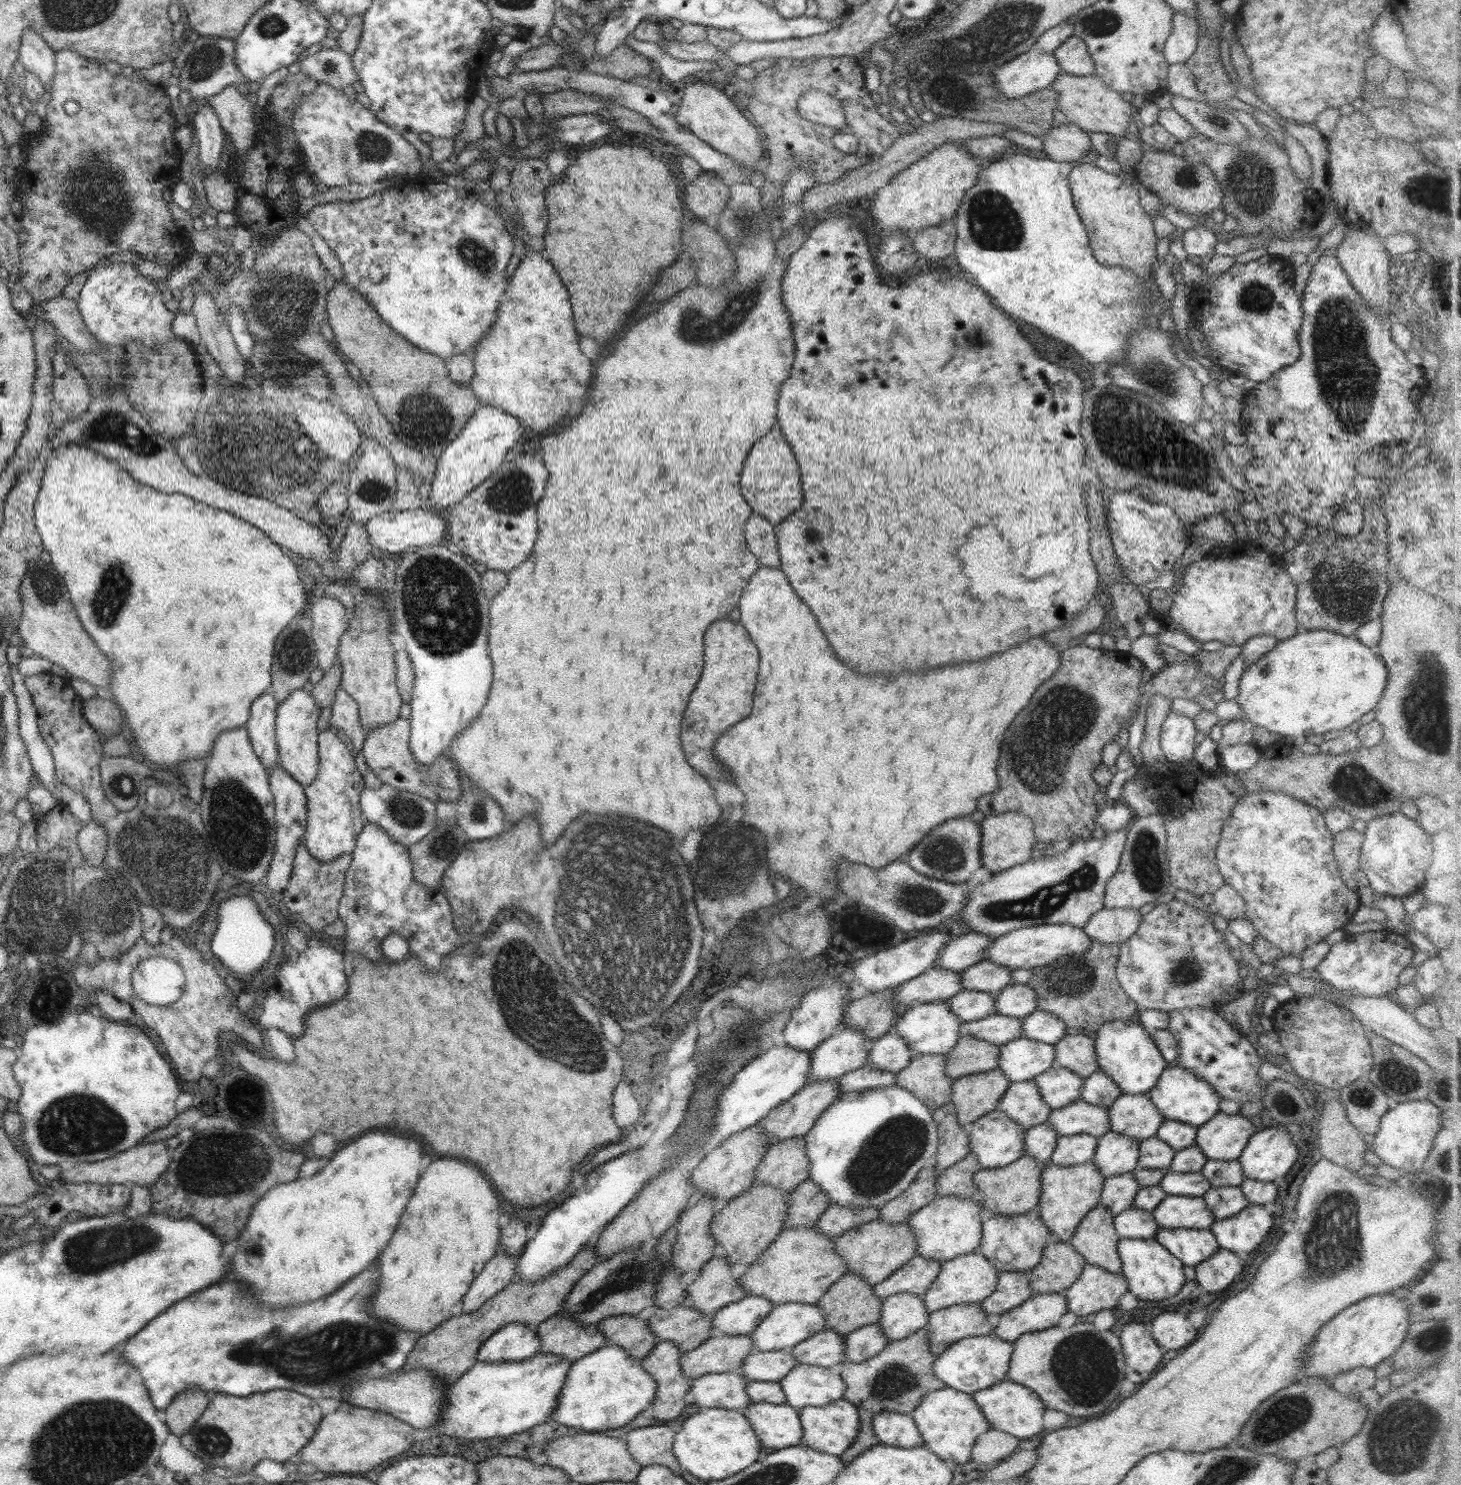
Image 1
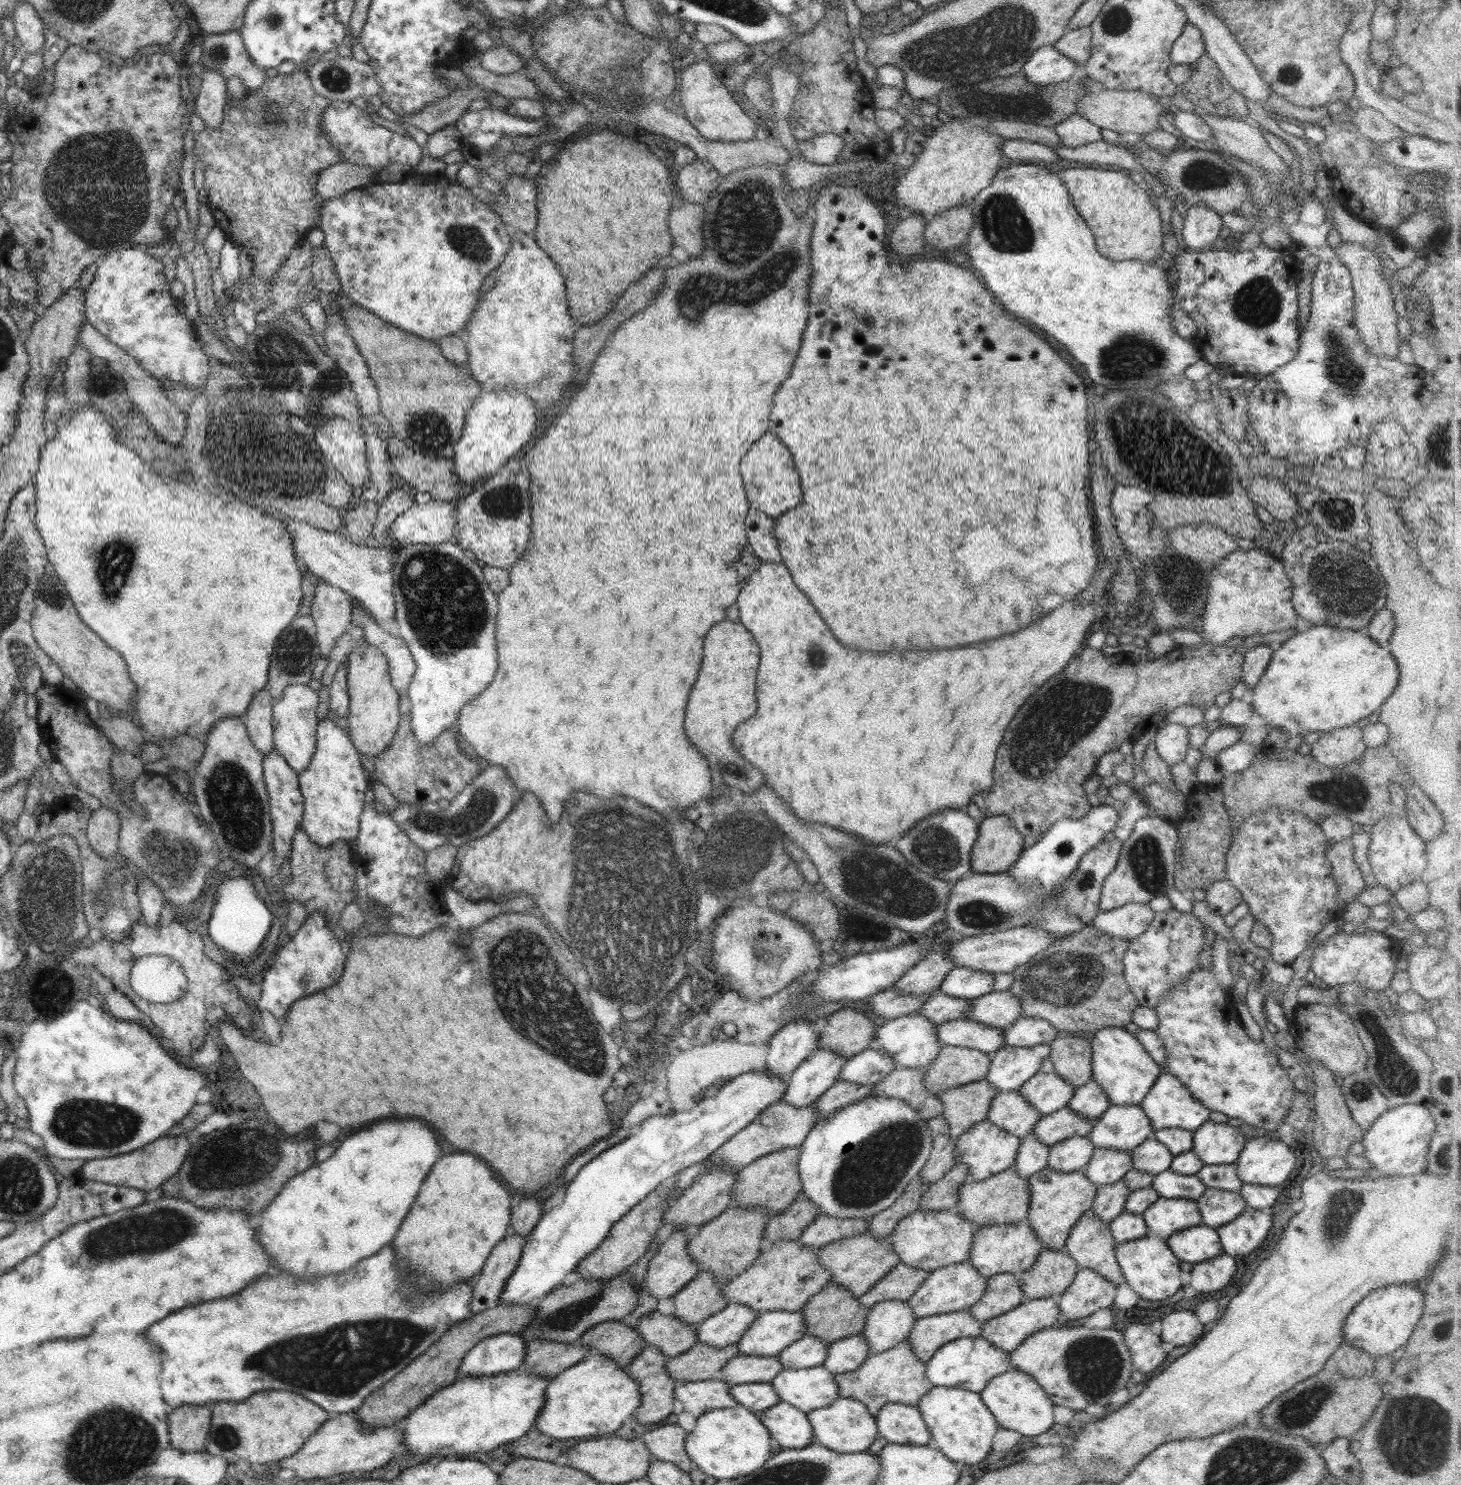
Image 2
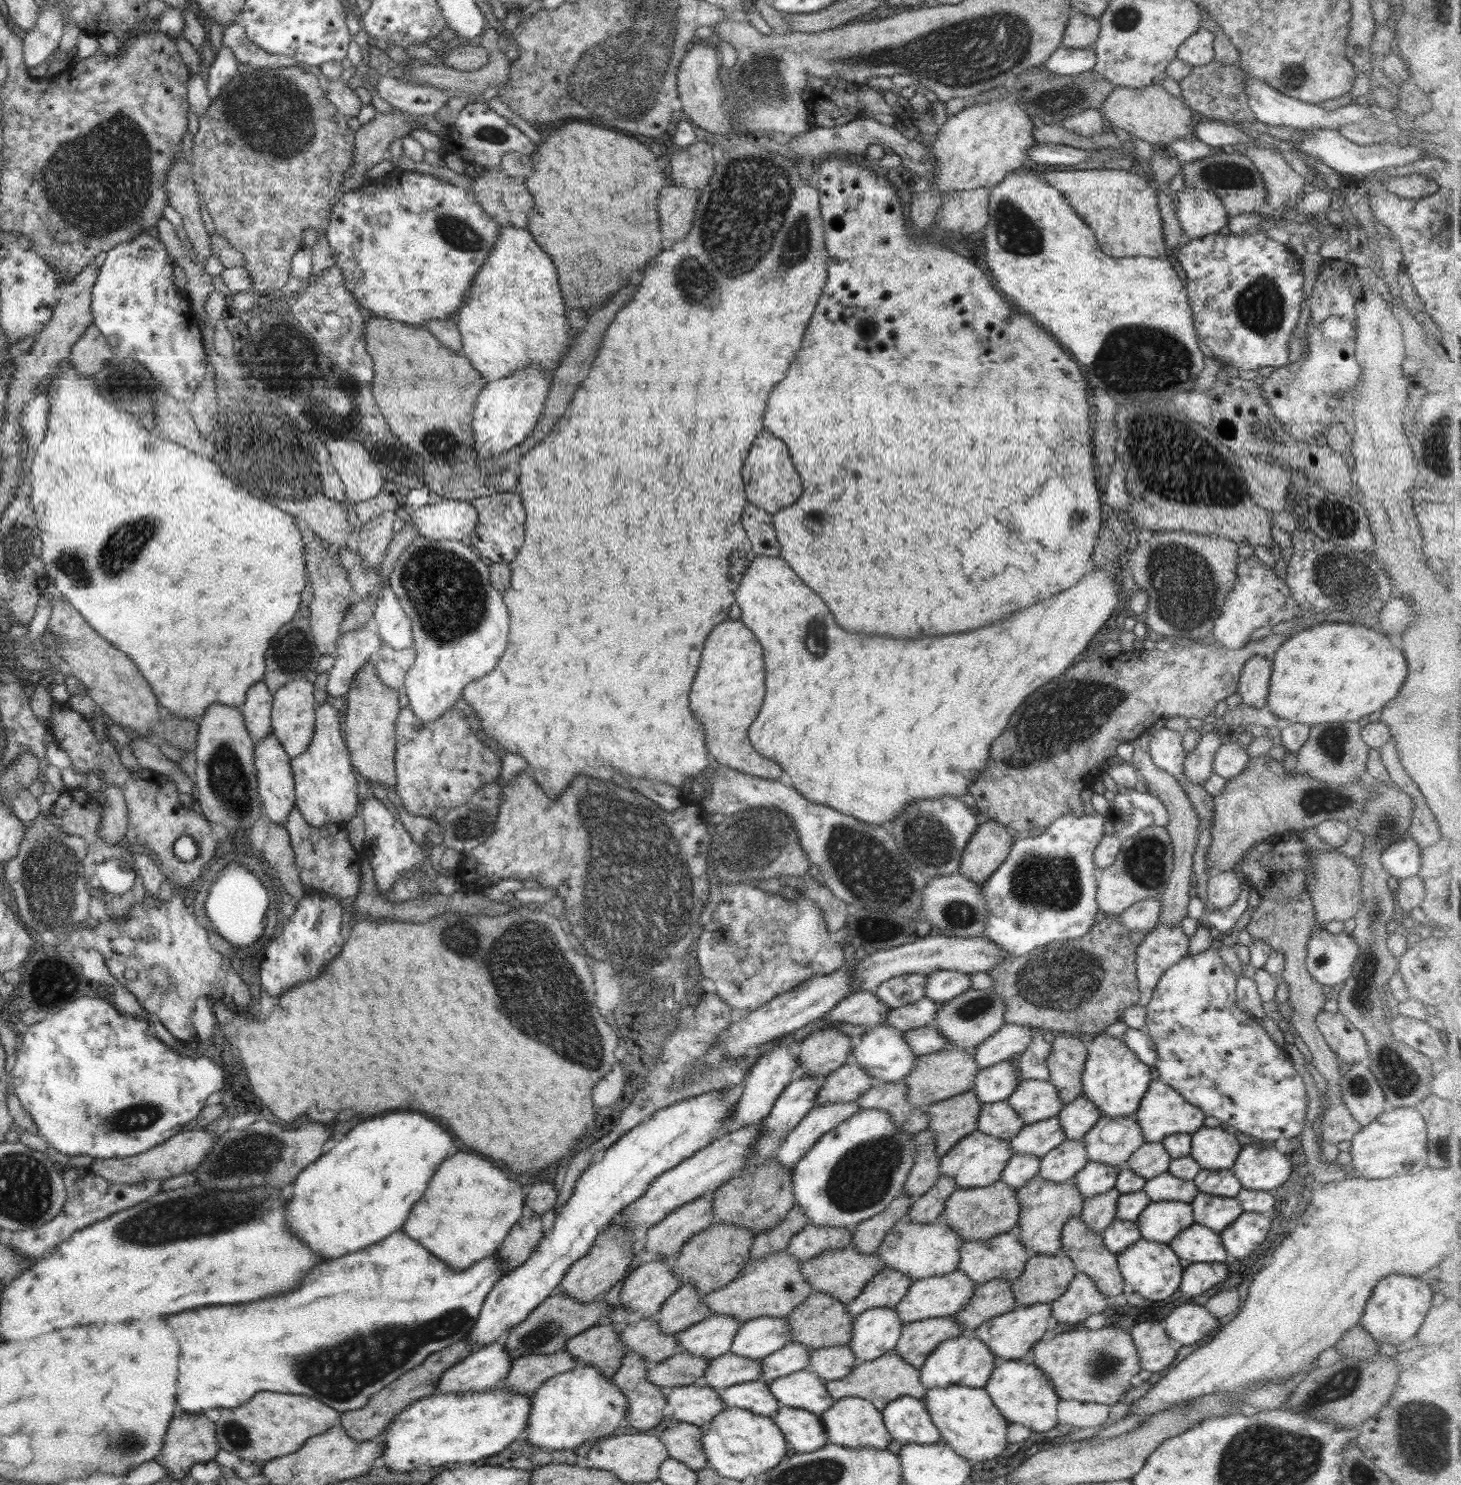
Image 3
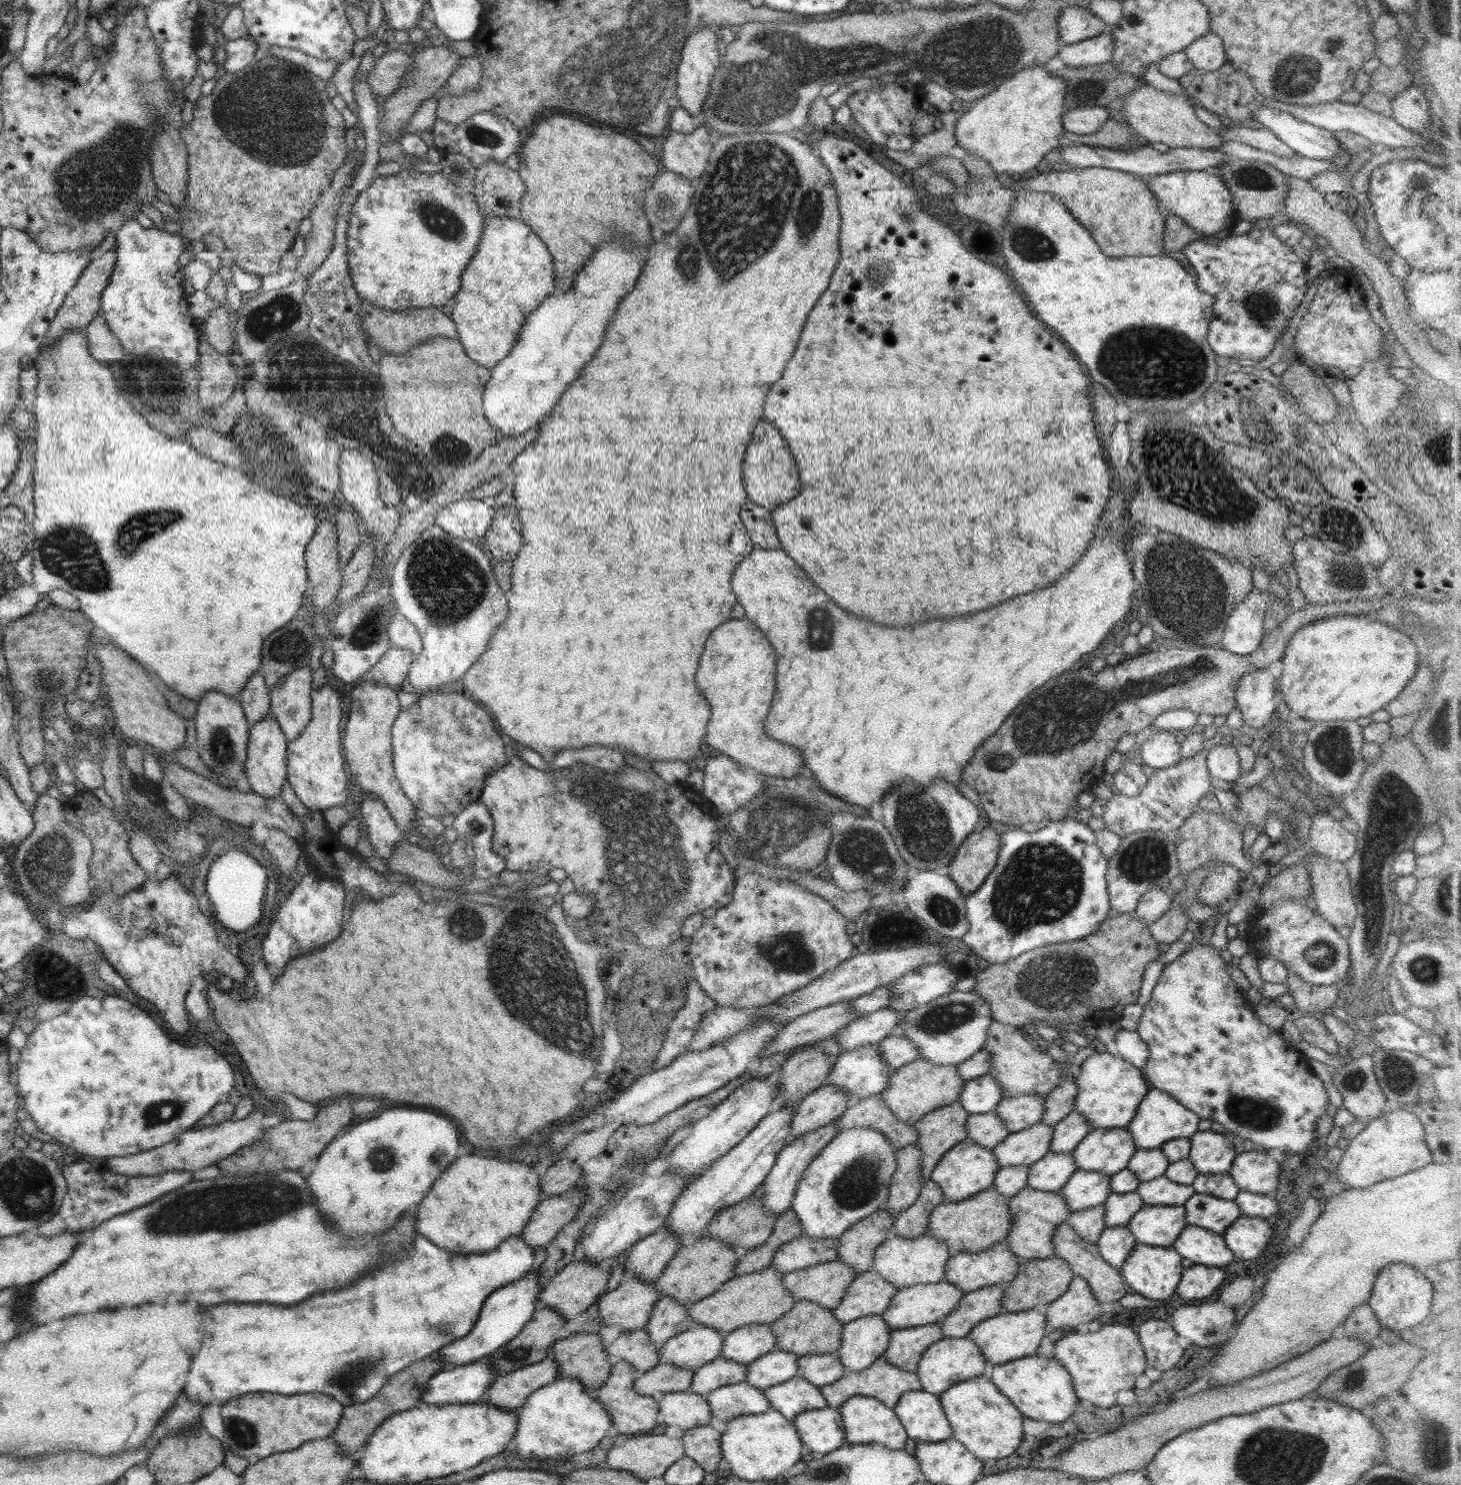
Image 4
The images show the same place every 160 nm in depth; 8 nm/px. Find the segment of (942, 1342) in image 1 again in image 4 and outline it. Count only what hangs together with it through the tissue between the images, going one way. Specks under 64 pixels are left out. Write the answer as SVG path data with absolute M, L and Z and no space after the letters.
M940 1323L893 1329L883 1357L896 1368L914 1373L924 1351L944 1337Z

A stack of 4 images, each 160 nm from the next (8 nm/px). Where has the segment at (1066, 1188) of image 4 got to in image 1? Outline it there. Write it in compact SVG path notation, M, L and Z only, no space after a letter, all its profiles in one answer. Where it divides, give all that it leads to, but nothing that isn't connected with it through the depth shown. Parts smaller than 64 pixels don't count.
M1108 1131L1097 1139L1093 1163L1105 1178L1137 1169L1139 1142L1126 1135Z

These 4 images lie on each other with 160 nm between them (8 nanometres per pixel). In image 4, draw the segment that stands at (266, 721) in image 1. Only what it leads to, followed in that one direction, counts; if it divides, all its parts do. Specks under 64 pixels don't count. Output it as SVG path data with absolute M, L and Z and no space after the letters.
M260 672L254 673L238 694L247 723L251 726L260 722L270 712L271 698L265 678Z

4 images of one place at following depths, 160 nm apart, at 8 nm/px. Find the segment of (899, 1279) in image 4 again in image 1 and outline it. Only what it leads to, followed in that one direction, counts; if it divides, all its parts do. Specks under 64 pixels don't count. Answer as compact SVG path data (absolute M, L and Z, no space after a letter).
M959 1196L934 1197L934 1200L907 1220L917 1240L917 1254L943 1263L958 1256L977 1252L982 1238L979 1213L984 1208L981 1205L980 1202Z

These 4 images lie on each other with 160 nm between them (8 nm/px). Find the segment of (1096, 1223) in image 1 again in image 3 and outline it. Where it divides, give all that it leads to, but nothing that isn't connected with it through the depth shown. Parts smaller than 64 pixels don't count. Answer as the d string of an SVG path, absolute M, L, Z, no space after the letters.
M1072 1217L1065 1222L1062 1229L1060 1253L1073 1260L1078 1272L1088 1275L1098 1287L1098 1290L1107 1297L1118 1296L1123 1293L1126 1282L1123 1280L1117 1265L1117 1255L1112 1254L1103 1243L1102 1234L1090 1228L1080 1217Z

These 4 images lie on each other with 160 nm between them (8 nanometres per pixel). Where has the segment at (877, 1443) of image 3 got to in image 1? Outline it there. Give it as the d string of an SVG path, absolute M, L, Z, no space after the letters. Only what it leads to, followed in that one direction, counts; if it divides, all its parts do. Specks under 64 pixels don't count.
M844 1398L824 1407L799 1409L799 1414L804 1428L800 1446L818 1452L839 1456L860 1434L860 1413Z

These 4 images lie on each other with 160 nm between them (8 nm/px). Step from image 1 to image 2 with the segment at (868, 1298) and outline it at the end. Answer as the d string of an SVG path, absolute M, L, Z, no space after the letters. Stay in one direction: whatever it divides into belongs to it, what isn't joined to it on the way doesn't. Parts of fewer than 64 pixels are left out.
M830 1280L820 1292L811 1296L800 1313L805 1320L808 1335L817 1336L827 1343L833 1343L849 1336L862 1334L866 1324L868 1308L863 1307L860 1301L854 1295L851 1295L849 1290Z

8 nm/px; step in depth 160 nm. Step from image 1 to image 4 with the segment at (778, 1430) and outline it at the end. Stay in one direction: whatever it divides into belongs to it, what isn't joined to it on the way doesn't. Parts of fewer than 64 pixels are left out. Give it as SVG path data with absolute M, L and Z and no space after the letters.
M826 1406L816 1411L802 1412L792 1422L800 1441L816 1455L827 1455L848 1444L844 1421L836 1408Z

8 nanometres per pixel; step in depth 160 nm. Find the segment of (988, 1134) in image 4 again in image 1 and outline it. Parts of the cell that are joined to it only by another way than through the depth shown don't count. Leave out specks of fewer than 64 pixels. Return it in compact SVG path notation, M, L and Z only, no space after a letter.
M1033 1080L1009 1083L998 1109L1024 1130L1046 1123L1051 1113L1050 1106L1044 1102Z

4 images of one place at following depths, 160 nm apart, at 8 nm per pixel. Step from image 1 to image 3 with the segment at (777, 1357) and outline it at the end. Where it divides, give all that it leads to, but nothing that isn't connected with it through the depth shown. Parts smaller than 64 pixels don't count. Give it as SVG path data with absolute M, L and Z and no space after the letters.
M732 1351L715 1359L710 1359L701 1383L715 1390L725 1389L735 1384L761 1380L761 1361L745 1359Z

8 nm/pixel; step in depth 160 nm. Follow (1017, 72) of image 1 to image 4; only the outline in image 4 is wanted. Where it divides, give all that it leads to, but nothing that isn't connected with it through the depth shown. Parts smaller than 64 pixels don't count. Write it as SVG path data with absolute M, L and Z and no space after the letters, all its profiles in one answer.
M1110 32L1090 37L1087 40L1066 45L1058 55L1066 66L1088 66L1090 64L1110 63L1114 39Z

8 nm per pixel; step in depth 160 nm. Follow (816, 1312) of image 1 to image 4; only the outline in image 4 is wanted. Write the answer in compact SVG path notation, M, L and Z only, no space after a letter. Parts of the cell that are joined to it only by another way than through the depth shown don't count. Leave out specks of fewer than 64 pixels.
M747 1324L723 1334L720 1356L743 1365L749 1365L763 1354L774 1350L775 1344L776 1339L769 1324Z

